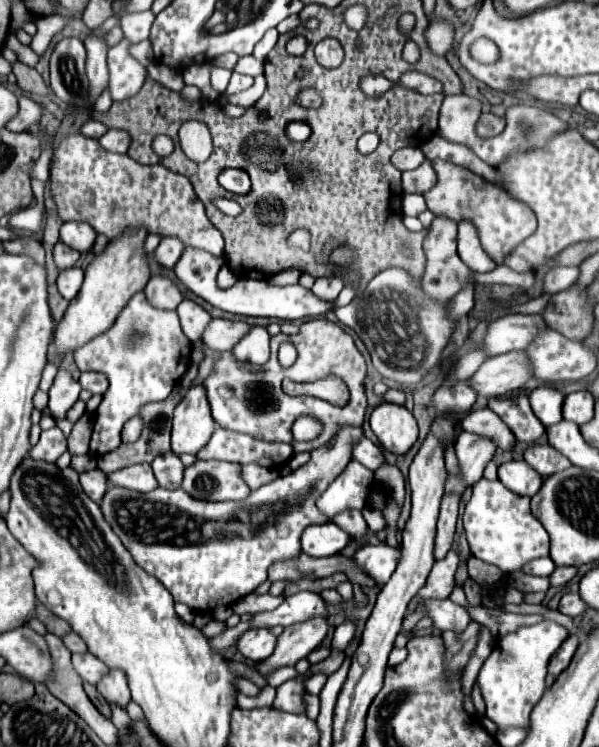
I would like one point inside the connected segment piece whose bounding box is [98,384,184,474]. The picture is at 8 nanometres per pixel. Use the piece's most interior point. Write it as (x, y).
(156, 416)

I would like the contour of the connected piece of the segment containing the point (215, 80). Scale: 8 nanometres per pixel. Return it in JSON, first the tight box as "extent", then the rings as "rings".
{"extent":[212,66,230,92],"rings":[[[212,66],[212,88],[216,92],[224,92],[226,86],[228,86],[228,80],[230,80],[230,70],[224,70],[224,68],[218,68],[218,66]]]}

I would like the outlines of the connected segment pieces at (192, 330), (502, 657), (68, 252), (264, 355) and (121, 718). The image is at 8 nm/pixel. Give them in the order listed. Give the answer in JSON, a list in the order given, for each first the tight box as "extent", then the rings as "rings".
[{"extent":[176,300,210,342],"rings":[[[182,300],[176,308],[178,312],[178,318],[180,318],[180,324],[182,324],[182,330],[184,334],[188,336],[190,342],[194,340],[200,340],[202,338],[202,332],[206,328],[206,324],[210,322],[210,314],[200,308],[196,302],[192,300]]]},{"extent":[476,620,568,730],"rings":[[[542,620],[532,626],[520,626],[496,642],[496,648],[484,662],[476,684],[486,702],[486,716],[498,724],[498,730],[506,726],[528,728],[530,712],[544,694],[546,664],[558,646],[568,638],[568,630],[552,620]]]},{"extent":[54,242,80,270],"rings":[[[58,242],[58,244],[54,246],[54,262],[56,262],[56,266],[58,266],[60,270],[72,268],[78,258],[80,258],[80,254],[78,254],[76,250],[72,250],[70,246],[66,246],[66,244],[62,244],[62,242]]]},{"extent":[232,326,270,364],"rings":[[[252,326],[248,334],[232,348],[234,356],[242,362],[252,362],[252,364],[264,364],[270,356],[270,334],[262,326]]]},{"extent":[112,706,130,730],"rings":[[[112,706],[112,722],[118,726],[118,730],[126,730],[130,726],[130,716],[128,716],[126,708]]]}]

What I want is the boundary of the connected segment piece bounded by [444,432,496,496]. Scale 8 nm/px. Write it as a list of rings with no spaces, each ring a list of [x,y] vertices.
[[[462,432],[454,444],[458,456],[458,474],[448,474],[444,494],[458,494],[478,482],[482,478],[484,466],[496,452],[496,444],[486,440],[484,436]]]

